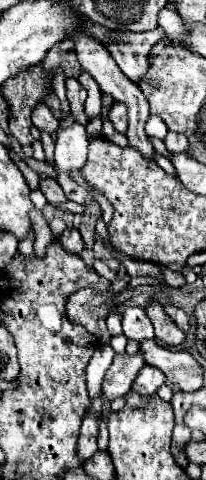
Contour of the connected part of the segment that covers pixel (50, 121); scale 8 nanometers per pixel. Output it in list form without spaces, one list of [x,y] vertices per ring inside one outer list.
[[[39,104],[33,110],[33,124],[35,124],[37,130],[47,132],[47,134],[53,134],[53,132],[59,130],[59,120],[51,114],[51,110],[45,104]]]

